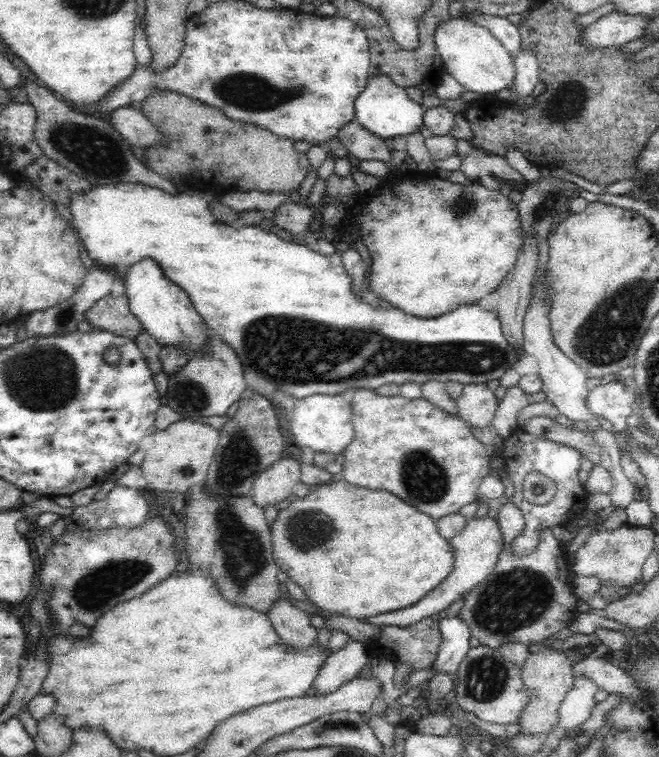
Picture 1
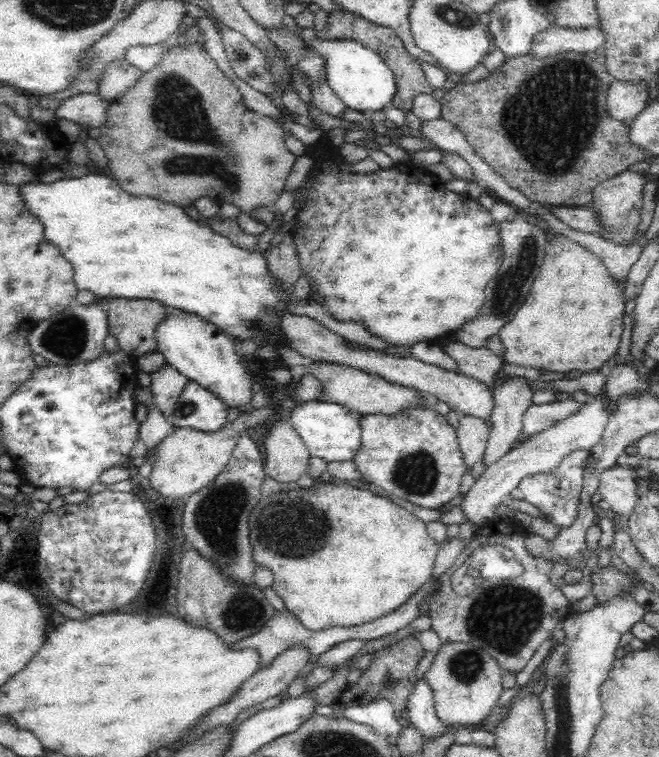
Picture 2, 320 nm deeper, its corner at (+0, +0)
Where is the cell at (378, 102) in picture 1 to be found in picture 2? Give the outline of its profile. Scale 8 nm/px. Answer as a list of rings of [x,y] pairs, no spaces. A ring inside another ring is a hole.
[[[312,27],[302,30],[301,36],[308,45],[325,60],[324,73],[328,86],[336,93],[346,106],[362,112],[362,110],[383,110],[389,107],[396,92],[396,81],[384,59],[378,53],[352,40],[321,38],[314,35]]]

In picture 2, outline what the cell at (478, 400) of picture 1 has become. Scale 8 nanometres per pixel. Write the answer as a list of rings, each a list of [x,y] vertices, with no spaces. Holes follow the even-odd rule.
[[[461,414],[459,422],[457,440],[460,452],[464,464],[471,469],[482,459],[489,436],[489,427],[484,423],[484,419],[470,415]]]

